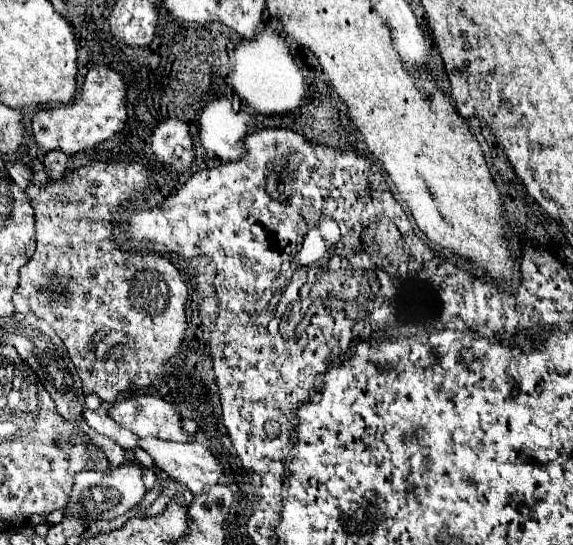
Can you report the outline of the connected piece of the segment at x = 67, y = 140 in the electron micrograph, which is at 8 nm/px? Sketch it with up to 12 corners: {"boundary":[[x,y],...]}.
{"boundary":[[90,68],[82,94],[32,118],[38,154],[76,154],[122,132],[122,72]]}

